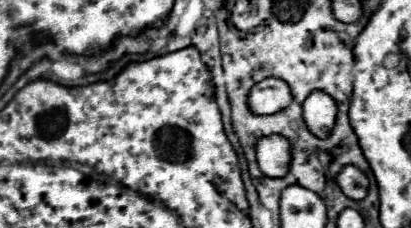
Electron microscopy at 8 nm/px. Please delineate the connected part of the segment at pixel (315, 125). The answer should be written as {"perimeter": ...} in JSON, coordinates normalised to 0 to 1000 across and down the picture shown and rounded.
{"perimeter":[[[766,395],[742,430],[737,526],[766,596],[796,605],[805,561],[815,553],[815,509],[820,509],[820,456],[786,395]]]}

